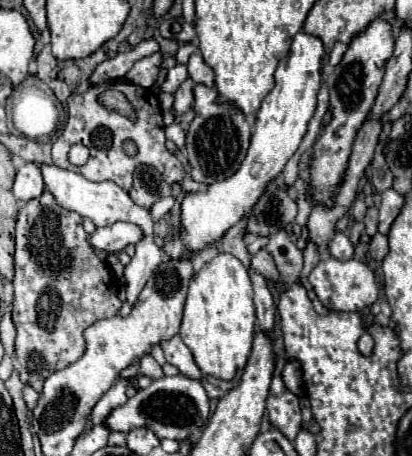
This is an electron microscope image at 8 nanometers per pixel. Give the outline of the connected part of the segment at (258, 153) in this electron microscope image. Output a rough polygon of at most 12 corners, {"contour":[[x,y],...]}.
{"contour":[[296,33],[232,179],[188,193],[164,251],[196,253],[236,225],[306,135],[324,43]]}

